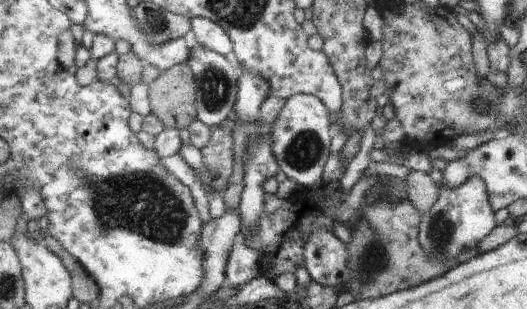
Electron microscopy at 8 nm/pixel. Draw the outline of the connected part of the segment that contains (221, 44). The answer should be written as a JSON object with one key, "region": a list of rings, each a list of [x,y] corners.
{"region":[[[196,16],[193,18],[193,32],[195,39],[228,57],[235,56],[234,39],[228,35],[226,29],[217,21],[210,18]]]}

